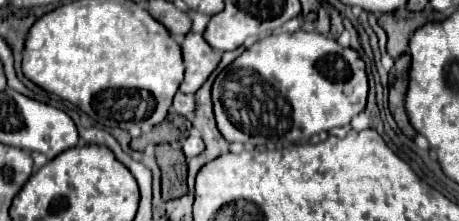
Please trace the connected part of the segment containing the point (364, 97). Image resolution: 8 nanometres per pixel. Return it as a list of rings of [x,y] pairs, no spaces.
[[[306,31],[274,33],[248,47],[216,77],[212,101],[218,129],[226,141],[240,141],[250,147],[268,147],[268,141],[274,141],[284,147],[284,141],[292,145],[322,131],[344,127],[352,121],[352,117],[362,113],[368,101],[368,75],[358,51],[342,47],[332,37]]]

